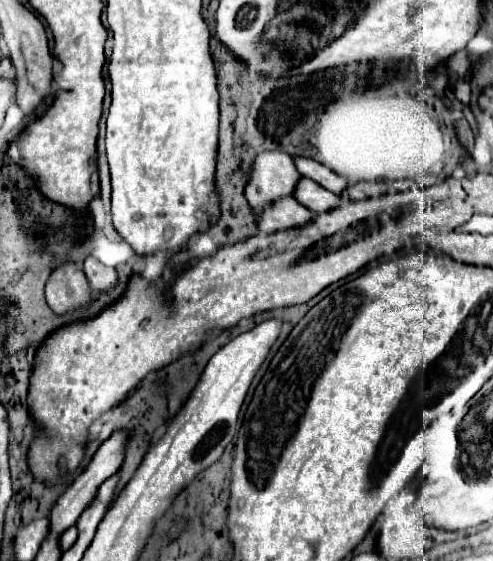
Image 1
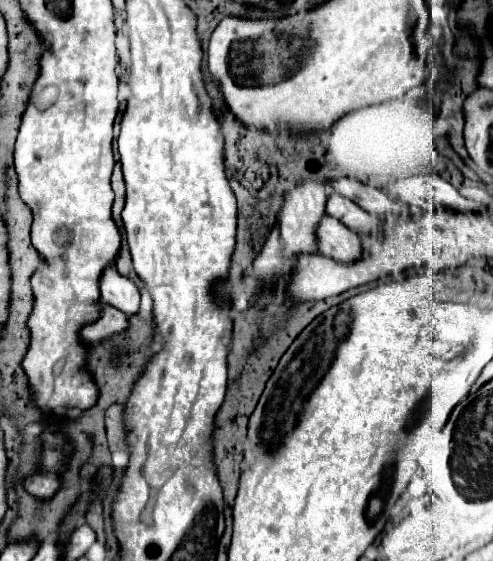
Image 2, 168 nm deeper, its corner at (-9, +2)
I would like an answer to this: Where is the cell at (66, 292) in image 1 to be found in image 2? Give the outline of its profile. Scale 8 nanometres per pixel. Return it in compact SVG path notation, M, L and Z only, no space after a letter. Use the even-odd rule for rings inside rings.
M102 303L102 309L100 309L100 317L88 325L82 327L80 335L86 343L94 343L94 341L100 341L100 339L106 339L110 337L112 333L118 333L118 331L124 331L128 329L128 321L126 321L126 315L120 313L118 309L112 309L108 303Z

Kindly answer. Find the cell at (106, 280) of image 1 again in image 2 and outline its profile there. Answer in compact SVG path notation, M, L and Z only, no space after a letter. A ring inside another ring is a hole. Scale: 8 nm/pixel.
M112 265L104 269L100 277L100 295L104 303L120 309L126 315L136 313L140 307L140 293L136 285L128 277L120 275Z

